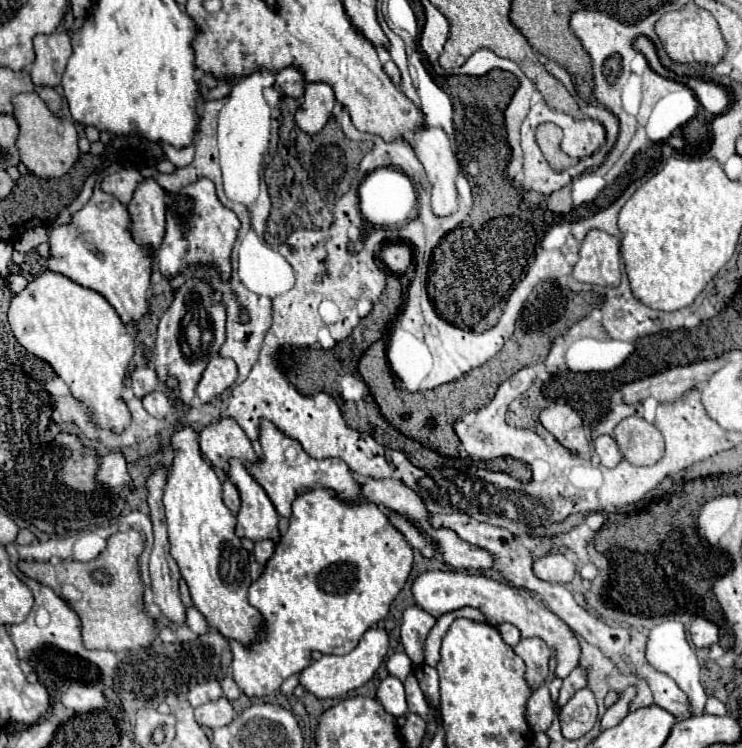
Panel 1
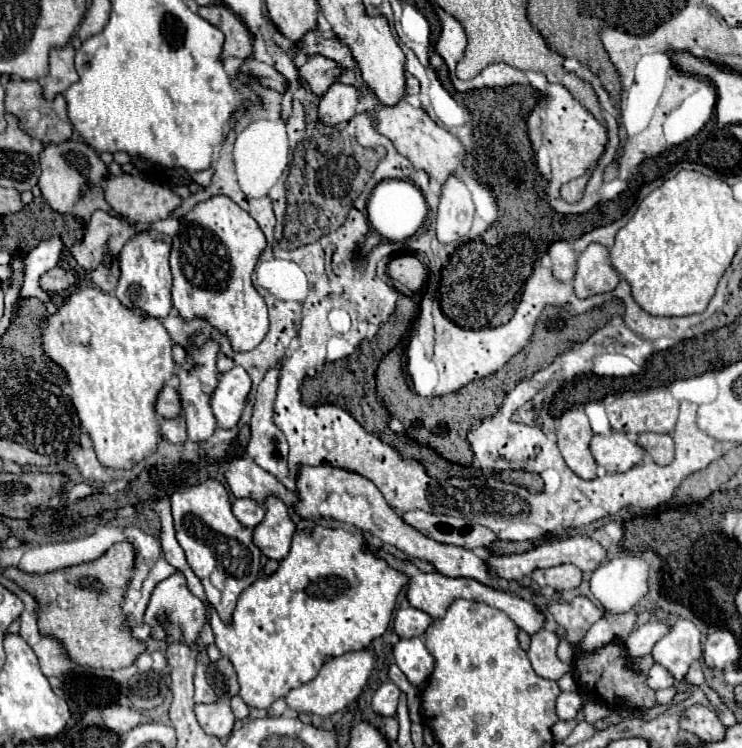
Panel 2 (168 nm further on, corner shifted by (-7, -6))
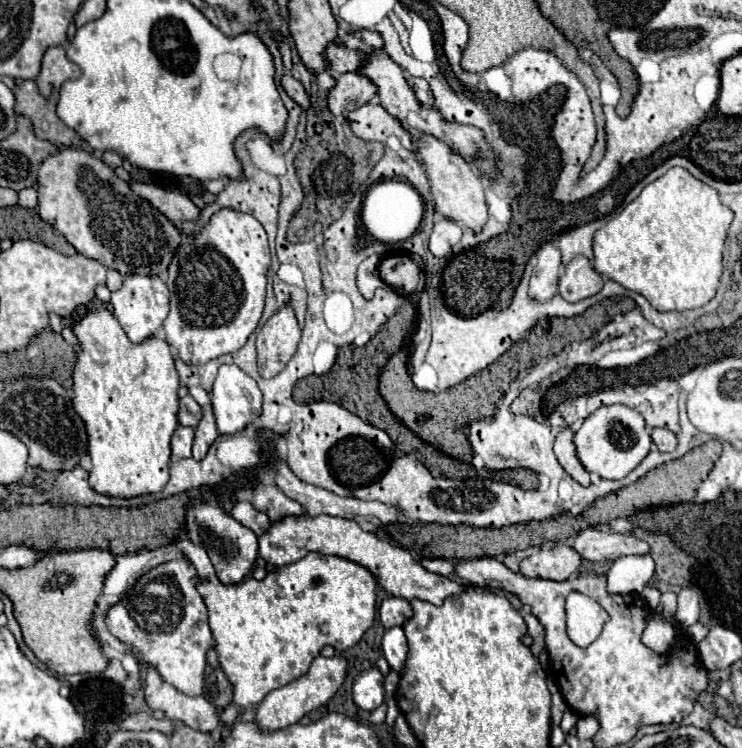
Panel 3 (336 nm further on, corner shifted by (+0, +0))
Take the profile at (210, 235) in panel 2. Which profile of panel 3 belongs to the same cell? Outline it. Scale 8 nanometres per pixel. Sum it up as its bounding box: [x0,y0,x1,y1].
[164,208,270,364]

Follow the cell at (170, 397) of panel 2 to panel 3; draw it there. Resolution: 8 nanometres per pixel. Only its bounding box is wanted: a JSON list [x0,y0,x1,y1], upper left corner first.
[178,396,202,426]

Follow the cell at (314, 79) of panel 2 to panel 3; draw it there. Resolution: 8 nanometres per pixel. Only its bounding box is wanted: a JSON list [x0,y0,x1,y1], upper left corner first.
[324,44,362,74]

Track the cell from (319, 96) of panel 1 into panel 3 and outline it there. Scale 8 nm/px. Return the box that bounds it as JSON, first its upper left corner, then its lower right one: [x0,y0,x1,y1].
[328,72,376,116]

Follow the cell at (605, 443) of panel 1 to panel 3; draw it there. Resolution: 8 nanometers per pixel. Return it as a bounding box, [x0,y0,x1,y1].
[574,404,652,480]

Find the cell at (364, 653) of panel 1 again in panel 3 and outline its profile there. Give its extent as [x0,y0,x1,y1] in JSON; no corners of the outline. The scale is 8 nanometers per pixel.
[256,654,348,730]

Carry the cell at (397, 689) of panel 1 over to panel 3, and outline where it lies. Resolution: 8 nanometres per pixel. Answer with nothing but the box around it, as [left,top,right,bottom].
[352,668,384,710]

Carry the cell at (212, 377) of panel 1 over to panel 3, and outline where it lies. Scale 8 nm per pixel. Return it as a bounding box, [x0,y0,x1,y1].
[210,364,262,434]

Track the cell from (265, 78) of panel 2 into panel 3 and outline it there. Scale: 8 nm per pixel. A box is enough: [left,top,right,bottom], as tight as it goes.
[282,72,310,108]

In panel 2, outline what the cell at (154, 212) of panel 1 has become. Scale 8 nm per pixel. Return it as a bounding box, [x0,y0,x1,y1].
[115,230,171,320]

